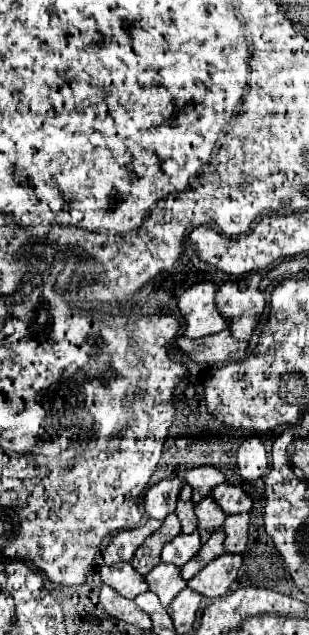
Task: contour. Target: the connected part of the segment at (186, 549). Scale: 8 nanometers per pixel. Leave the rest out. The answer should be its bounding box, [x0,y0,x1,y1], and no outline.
[162,532,202,566]

